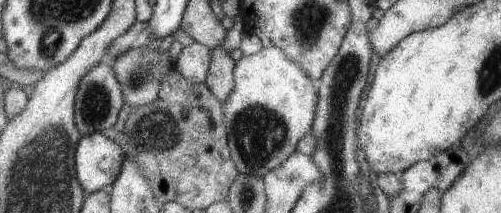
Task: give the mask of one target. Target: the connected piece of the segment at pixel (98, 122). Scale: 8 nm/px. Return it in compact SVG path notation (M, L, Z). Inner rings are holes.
M102 63L91 67L80 79L74 94L74 123L80 133L101 132L113 126L117 113L123 104L118 80L112 68Z

